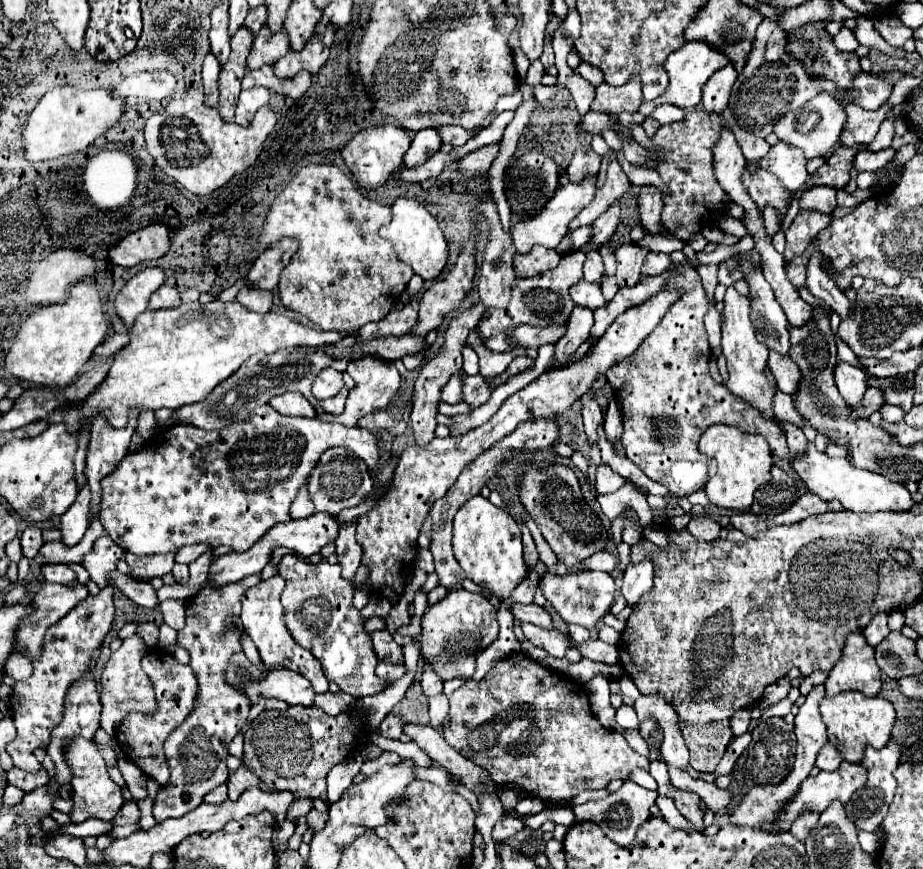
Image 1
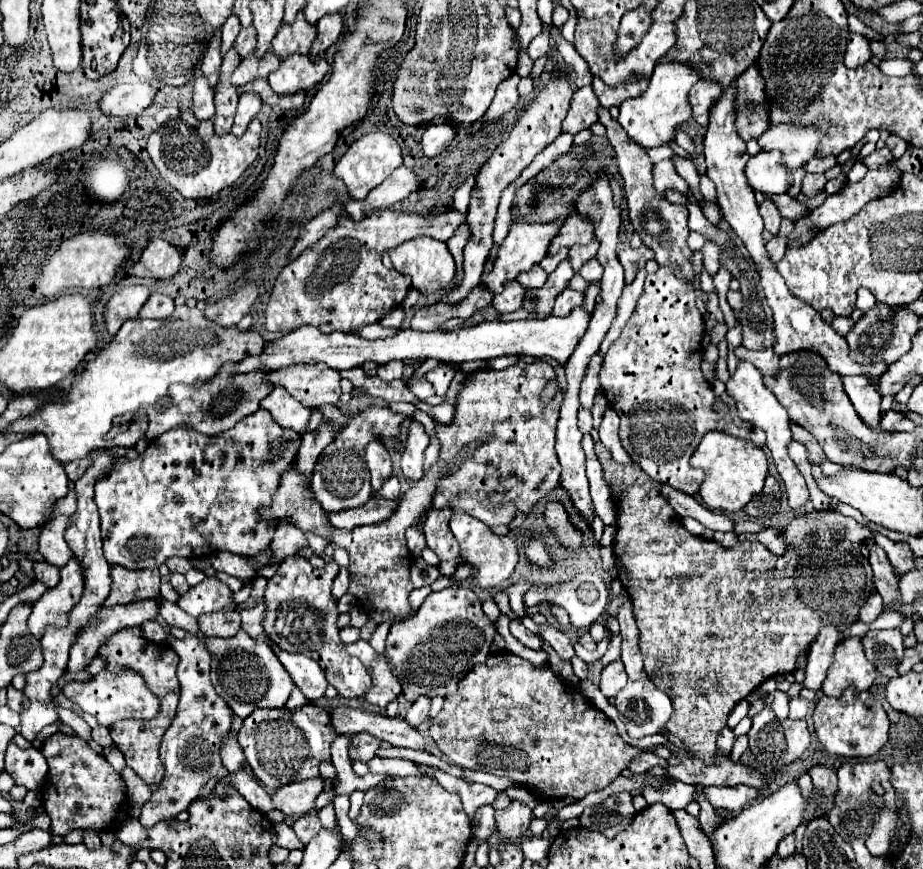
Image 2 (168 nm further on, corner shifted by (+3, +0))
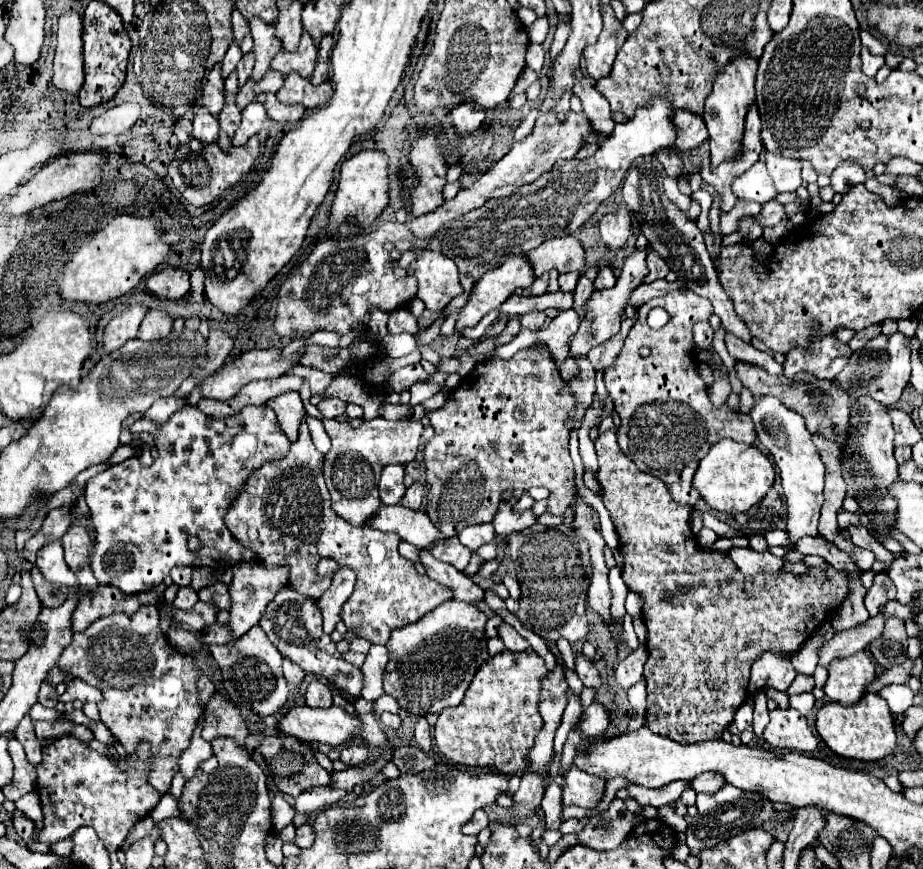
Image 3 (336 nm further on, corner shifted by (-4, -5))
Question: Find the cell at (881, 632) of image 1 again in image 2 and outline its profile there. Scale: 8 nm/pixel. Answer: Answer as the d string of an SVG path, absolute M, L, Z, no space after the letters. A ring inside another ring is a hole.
M872 591L872 595L866 599L866 603L860 607L860 621L864 621L864 623L872 623L880 613L882 613L882 609L884 609L884 605L882 605L882 597L876 593L876 591Z

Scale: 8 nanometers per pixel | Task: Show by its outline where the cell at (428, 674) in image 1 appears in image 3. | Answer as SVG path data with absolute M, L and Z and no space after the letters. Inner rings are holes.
M421 716L419 722L415 724L415 740L423 752L431 750L431 732L429 732L429 724L427 724L425 716Z

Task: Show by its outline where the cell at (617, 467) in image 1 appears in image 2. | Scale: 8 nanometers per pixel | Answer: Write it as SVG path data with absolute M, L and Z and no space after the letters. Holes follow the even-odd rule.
M640 269L638 275L636 275L636 279L634 279L634 283L630 283L630 285L624 287L624 291L622 291L622 295L620 295L620 299L618 299L618 305L616 305L616 319L614 319L614 323L612 323L612 327L610 327L610 331L608 331L608 335L604 337L604 343L600 345L602 355L606 355L608 347L612 345L612 341L618 339L622 327L624 327L626 321L630 319L630 315L632 315L632 311L634 311L634 307L636 307L636 301L638 301L640 293L642 293L644 279L646 279L646 271Z

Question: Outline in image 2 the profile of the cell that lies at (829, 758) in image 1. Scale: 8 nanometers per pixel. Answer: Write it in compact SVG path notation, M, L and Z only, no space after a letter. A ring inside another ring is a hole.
M816 765L808 771L808 775L812 777L812 785L814 785L816 795L832 797L836 793L836 771L822 767L822 765Z

